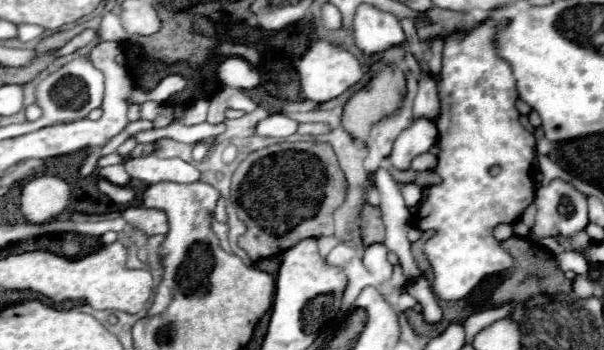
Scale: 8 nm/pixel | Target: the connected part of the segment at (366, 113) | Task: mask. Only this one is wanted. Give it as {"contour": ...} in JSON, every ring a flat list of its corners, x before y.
{"contour":[[387,65,385,71,381,71,375,79,371,79,371,83,367,87,363,87,357,95,353,95,347,101,347,105,343,109,343,127,347,129,347,133,353,139,365,143,367,137,369,137,371,125,375,125,377,121,393,115,399,109,399,105,403,103,405,93,407,93,407,85,405,85,403,71,397,65]]}

